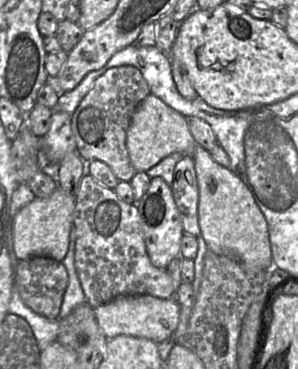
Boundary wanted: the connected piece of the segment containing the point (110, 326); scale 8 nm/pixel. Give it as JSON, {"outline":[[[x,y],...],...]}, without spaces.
{"outline":[[[120,295],[94,308],[94,314],[108,339],[127,335],[160,343],[172,337],[176,331],[180,321],[180,305],[175,297],[161,299],[152,295]]]}

